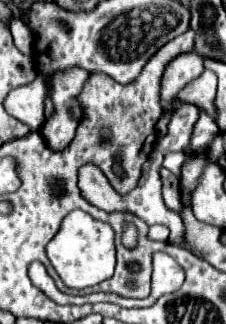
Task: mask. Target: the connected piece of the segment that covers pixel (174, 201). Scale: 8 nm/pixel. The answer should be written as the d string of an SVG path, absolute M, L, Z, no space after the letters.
M162 168L160 174L162 174L162 198L164 198L166 208L176 212L176 214L182 214L184 204L180 202L180 182L178 182L178 178L172 176L166 168Z

